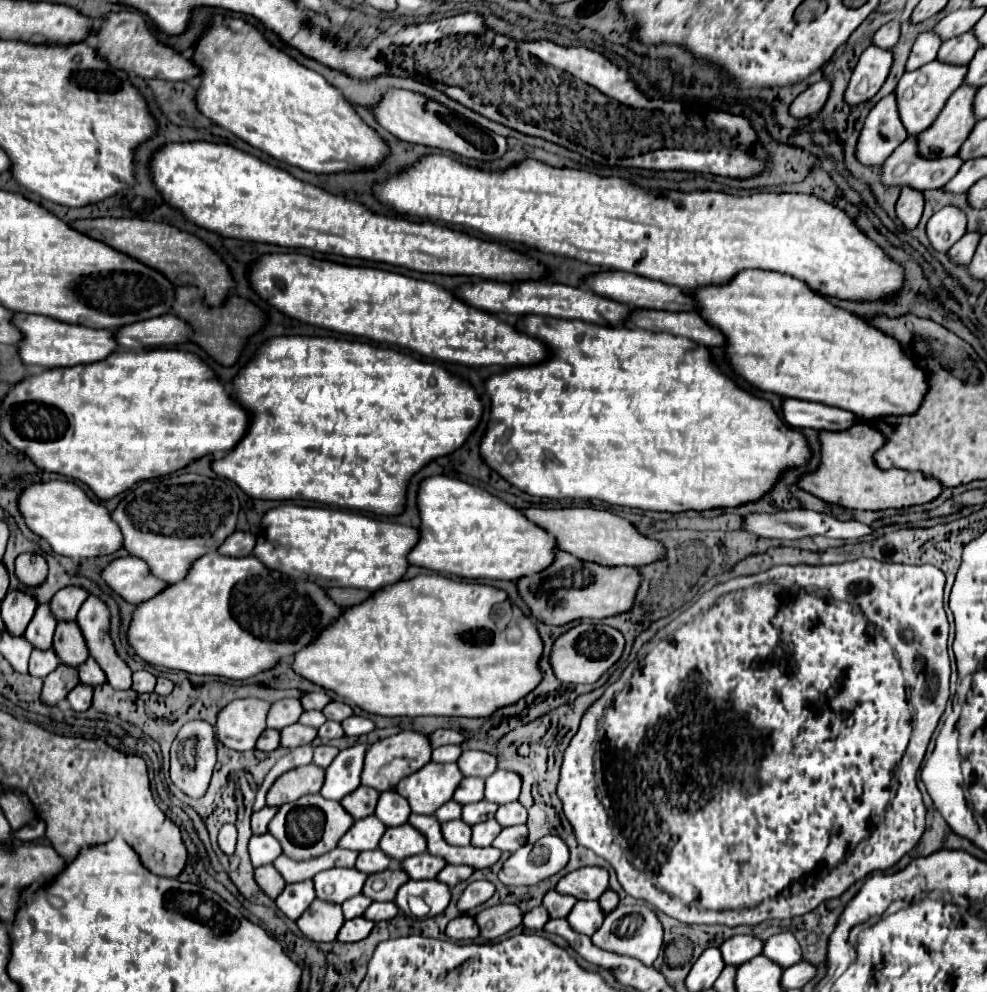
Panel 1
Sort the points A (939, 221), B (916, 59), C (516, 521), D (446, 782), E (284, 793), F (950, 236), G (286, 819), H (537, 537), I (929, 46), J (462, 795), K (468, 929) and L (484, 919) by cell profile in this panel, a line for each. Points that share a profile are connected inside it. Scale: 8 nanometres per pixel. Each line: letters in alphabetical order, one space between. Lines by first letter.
A F
B I
C H
D
E
G
J
K
L

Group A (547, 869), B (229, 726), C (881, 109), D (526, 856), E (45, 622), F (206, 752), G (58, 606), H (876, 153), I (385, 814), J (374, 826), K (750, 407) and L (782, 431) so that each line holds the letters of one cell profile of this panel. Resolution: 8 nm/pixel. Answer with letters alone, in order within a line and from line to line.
A D
B
C H
E
F
G
I
J
K L

